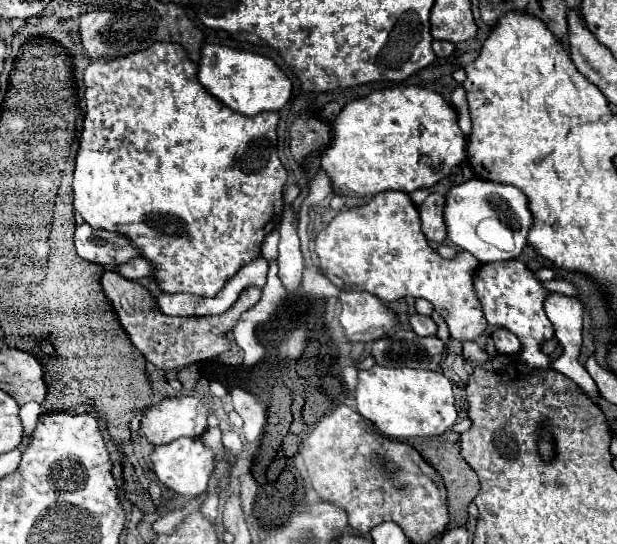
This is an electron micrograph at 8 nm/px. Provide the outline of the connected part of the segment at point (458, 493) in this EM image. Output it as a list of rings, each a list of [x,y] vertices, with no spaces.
[[[447,430],[445,434],[437,436],[435,440],[427,440],[427,442],[425,442],[425,438],[415,438],[415,440],[409,440],[409,444],[411,444],[415,450],[419,450],[421,456],[423,456],[425,460],[429,460],[429,464],[443,476],[443,482],[445,482],[445,488],[447,488],[449,514],[451,514],[449,528],[457,528],[457,526],[467,524],[467,520],[469,520],[467,508],[469,508],[469,504],[473,502],[473,498],[477,496],[479,482],[477,482],[475,472],[469,468],[469,464],[465,464],[465,460],[463,460],[461,454],[459,454],[459,434],[453,432],[453,430]]]

